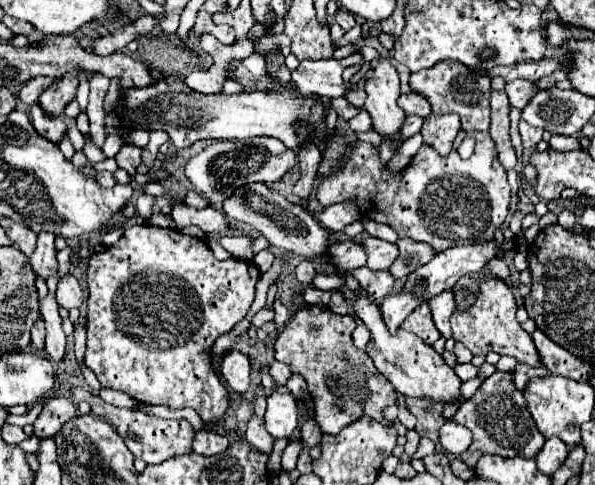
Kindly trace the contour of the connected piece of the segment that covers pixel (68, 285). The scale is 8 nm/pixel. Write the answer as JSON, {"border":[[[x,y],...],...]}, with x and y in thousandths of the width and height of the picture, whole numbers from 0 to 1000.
{"border":[[[113,569],[96,586],[96,627],[103,635],[136,635],[139,631],[139,594],[126,569]]]}

